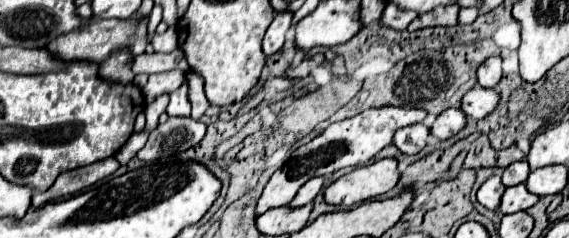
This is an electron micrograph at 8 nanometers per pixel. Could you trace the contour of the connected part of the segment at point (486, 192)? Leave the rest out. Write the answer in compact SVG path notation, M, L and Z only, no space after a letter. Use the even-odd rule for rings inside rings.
M492 175L480 189L478 189L478 201L490 209L490 211L498 211L500 207L500 201L502 201L502 195L506 191L506 185L502 183L502 177L500 175Z

